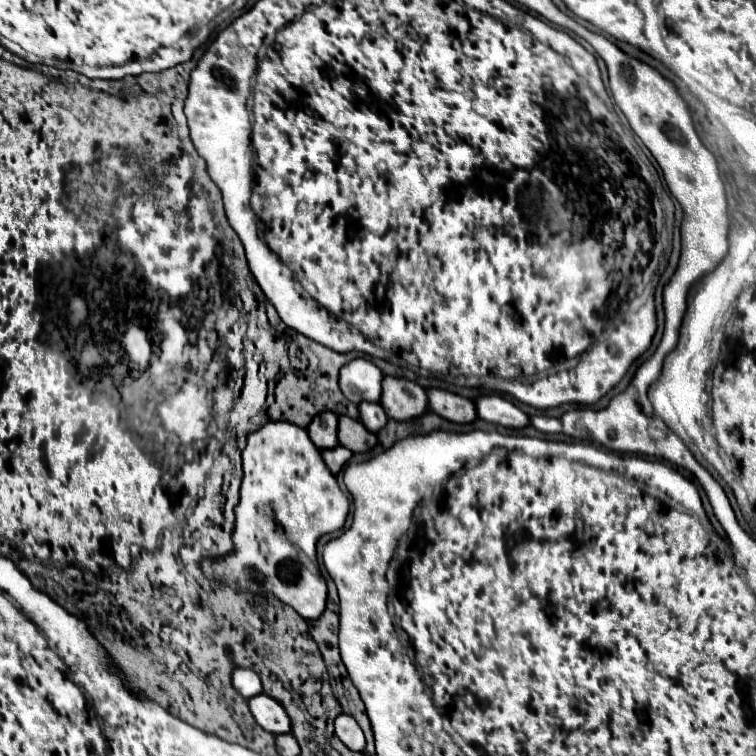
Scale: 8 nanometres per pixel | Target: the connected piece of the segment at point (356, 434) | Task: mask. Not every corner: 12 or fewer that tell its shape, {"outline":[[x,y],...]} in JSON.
{"outline":[[340,416],[338,442],[356,454],[378,444],[360,420]]}

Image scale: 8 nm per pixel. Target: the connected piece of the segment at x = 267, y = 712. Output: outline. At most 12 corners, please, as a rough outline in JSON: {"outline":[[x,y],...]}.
{"outline":[[250,698],[250,712],[272,734],[290,732],[290,718],[274,698]]}

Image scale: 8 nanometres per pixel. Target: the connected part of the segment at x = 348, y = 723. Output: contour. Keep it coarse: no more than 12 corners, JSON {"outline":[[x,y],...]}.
{"outline":[[348,714],[336,718],[336,736],[350,750],[364,750],[364,734]]}

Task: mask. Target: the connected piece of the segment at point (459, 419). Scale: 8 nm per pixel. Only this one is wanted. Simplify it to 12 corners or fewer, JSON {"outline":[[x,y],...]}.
{"outline":[[430,388],[428,410],[450,422],[476,418],[474,402]]}

